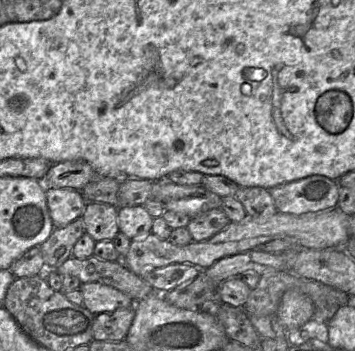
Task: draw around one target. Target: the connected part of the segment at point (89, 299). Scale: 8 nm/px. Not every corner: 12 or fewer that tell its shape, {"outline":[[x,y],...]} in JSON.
{"outline":[[80,285],[83,306],[92,314],[134,304],[111,286]]}

